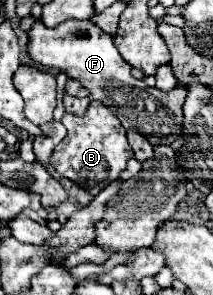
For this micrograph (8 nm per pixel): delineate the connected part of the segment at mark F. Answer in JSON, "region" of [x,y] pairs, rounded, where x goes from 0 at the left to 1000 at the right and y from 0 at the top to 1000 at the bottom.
{"region":[[[192,68],[164,75],[164,88],[136,102],[136,190],[221,224],[221,231],[258,231],[268,244],[305,244],[333,264],[362,264],[399,298],[418,298],[427,312],[427,339],[474,339],[493,359],[512,359],[531,373],[531,386],[568,407],[568,420],[587,434],[634,434],[653,441],[653,454],[671,454],[718,495],[737,488],[803,488],[822,481],[822,468],[840,468],[859,447],[859,373],[850,373],[850,346],[840,346],[840,305],[869,298],[812,298],[793,312],[756,312],[746,298],[709,298],[681,292],[671,271],[634,264],[615,251],[615,224],[568,197],[559,169],[531,149],[531,129],[512,115],[493,115],[484,102],[465,102],[437,75],[296,75],[296,88],[268,95],[221,95]]]}

